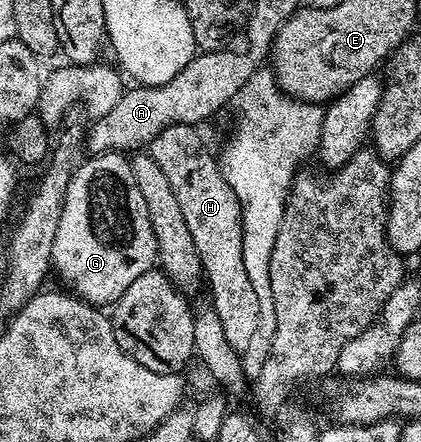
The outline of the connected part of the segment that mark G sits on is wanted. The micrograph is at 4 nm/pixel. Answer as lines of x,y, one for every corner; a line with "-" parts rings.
119,152
97,154
75,167
50,243
50,265
59,269
60,276
82,301
92,304
114,303
137,277
152,269
157,258
149,208
145,208
145,200
141,200
141,192
137,192
130,161
122,156

